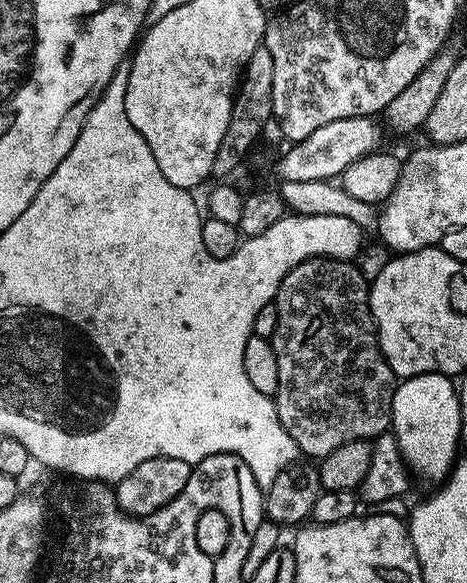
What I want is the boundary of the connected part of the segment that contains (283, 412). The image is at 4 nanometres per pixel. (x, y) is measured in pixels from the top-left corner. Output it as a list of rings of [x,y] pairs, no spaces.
[[[307,259],[288,273],[285,281],[281,281],[279,292],[276,293],[273,302],[277,309],[277,329],[271,334],[270,340],[273,345],[273,353],[277,353],[277,381],[279,382],[277,393],[273,398],[277,417],[281,417],[281,425],[285,429],[285,433],[289,433],[289,437],[293,437],[293,441],[299,446],[300,452],[307,457],[322,457],[333,453],[333,449],[337,449],[349,441],[357,441],[358,439],[371,441],[376,435],[384,434],[391,426],[391,402],[395,396],[397,376],[391,371],[391,366],[387,364],[387,358],[379,347],[375,321],[371,317],[369,283],[368,280],[364,279],[360,268],[354,262],[341,259]]]

